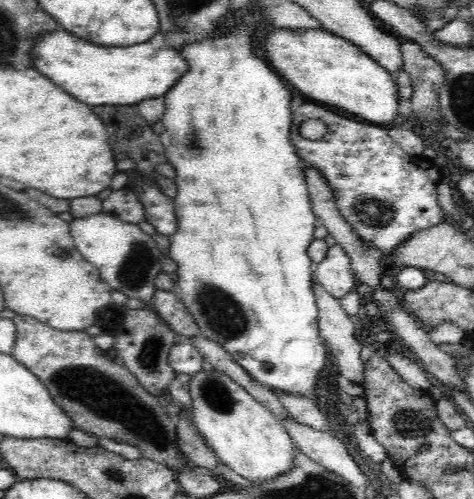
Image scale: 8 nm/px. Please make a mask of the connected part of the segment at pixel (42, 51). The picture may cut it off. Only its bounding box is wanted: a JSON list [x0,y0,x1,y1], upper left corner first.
[32,28,190,105]

